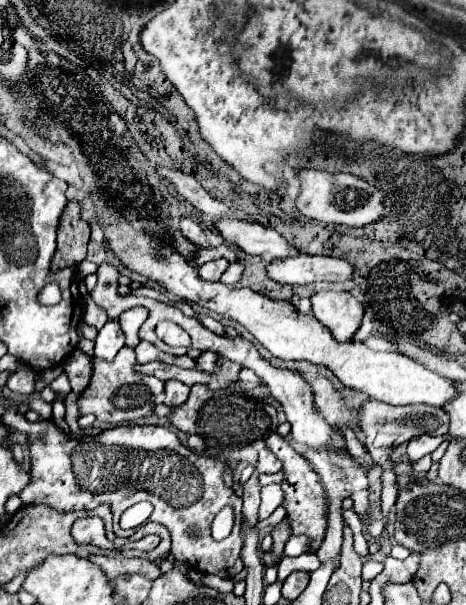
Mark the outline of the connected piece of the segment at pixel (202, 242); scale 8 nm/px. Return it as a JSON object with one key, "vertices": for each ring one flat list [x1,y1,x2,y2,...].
{"vertices":[[182,218,180,220,180,230,182,230,182,234,192,242,192,244,196,244,196,246,202,246,202,248,206,248,208,246,208,240,206,240,206,234,204,234,204,230,200,228,200,224,194,220,194,218]]}

